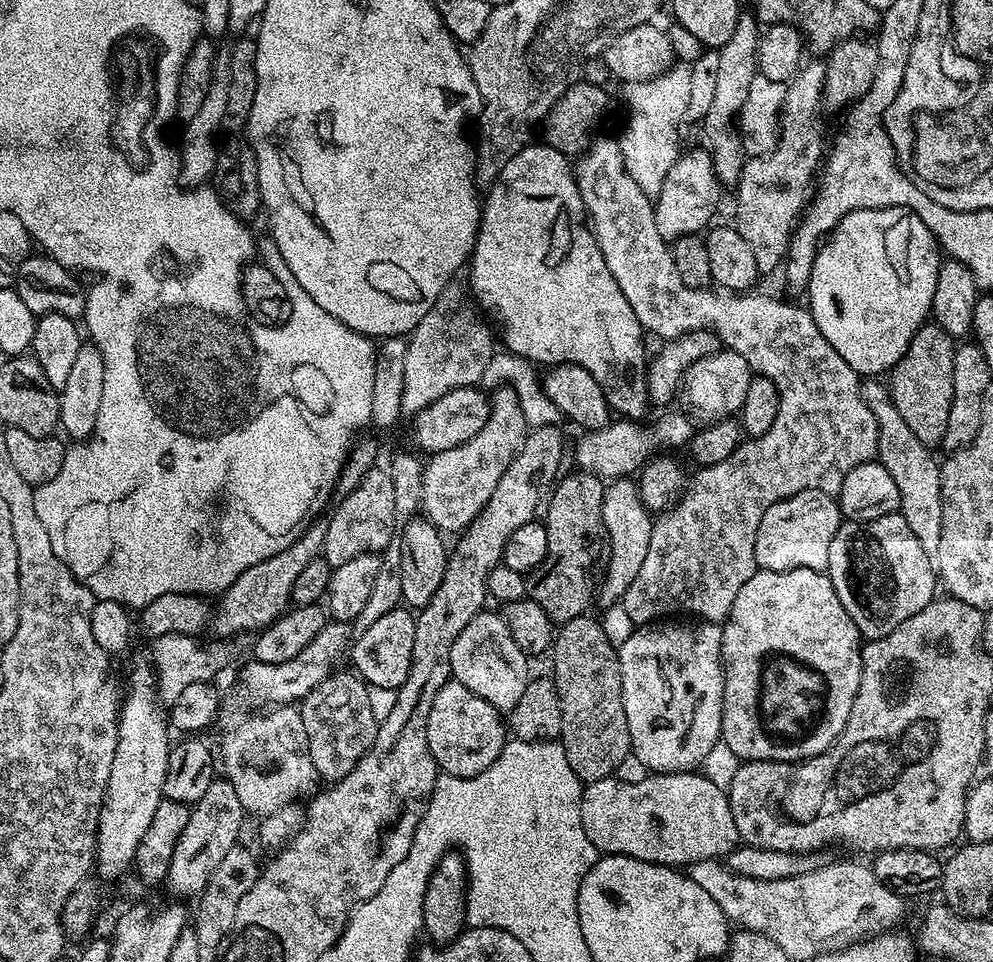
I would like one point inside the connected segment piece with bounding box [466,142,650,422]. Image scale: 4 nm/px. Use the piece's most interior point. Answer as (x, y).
(536, 270)

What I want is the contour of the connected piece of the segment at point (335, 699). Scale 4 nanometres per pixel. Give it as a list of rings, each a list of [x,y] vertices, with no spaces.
[[[333,671],[298,704],[302,726],[306,726],[310,758],[316,767],[317,777],[324,782],[346,778],[346,774],[350,774],[350,770],[354,770],[354,766],[358,766],[360,759],[370,750],[376,737],[378,722],[370,708],[369,685],[348,672]]]

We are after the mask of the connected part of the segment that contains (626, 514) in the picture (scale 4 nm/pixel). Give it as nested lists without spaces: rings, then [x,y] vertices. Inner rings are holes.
[[[616,478],[605,487],[602,516],[608,534],[608,568],[600,582],[598,600],[601,605],[607,606],[621,603],[626,590],[630,590],[630,582],[638,578],[638,570],[642,570],[642,562],[646,559],[646,550],[650,550],[654,516],[640,497],[637,481],[632,478]]]

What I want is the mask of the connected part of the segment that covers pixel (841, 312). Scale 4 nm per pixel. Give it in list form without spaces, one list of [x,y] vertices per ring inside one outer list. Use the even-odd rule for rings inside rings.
[[[863,208],[862,210],[854,210],[850,214],[846,214],[846,218],[842,218],[842,222],[838,222],[838,226],[832,229],[830,235],[821,243],[817,251],[816,261],[812,264],[810,282],[806,289],[806,295],[808,295],[806,307],[811,312],[818,330],[822,330],[822,338],[826,338],[826,342],[830,342],[830,346],[834,346],[834,350],[838,350],[838,354],[842,354],[842,358],[846,358],[849,366],[861,377],[876,378],[881,375],[879,372],[887,373],[898,363],[902,358],[902,354],[906,354],[906,350],[912,345],[914,334],[929,319],[932,310],[932,299],[934,298],[934,286],[938,282],[938,270],[941,263],[942,252],[938,247],[938,242],[930,234],[930,230],[926,230],[922,218],[918,218],[914,213],[908,212],[904,208]]]

